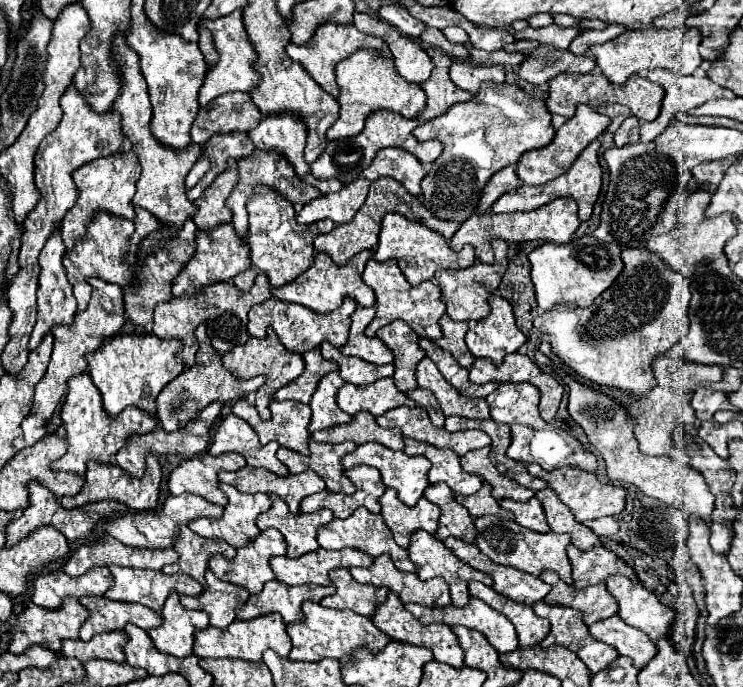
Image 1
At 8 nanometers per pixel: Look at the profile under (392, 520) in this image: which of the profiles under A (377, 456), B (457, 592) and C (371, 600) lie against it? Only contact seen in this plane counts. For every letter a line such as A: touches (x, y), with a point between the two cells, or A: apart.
A: touches (401, 500)
B: touches (416, 531)
C: apart

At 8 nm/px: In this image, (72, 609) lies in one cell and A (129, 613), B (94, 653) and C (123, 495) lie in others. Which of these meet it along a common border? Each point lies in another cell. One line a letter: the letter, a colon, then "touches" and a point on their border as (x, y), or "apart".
A: touches (86, 619)
B: touches (64, 641)
C: apart

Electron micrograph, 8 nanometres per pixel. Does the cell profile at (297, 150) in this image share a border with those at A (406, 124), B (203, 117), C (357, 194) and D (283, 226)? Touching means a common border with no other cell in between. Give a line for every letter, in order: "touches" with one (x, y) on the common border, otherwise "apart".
A: touches (324, 179)
B: touches (256, 125)
C: touches (333, 192)
D: apart

